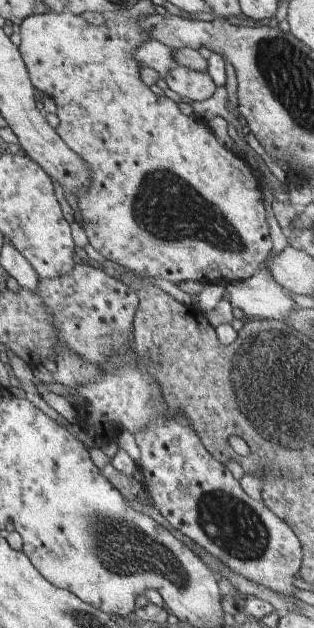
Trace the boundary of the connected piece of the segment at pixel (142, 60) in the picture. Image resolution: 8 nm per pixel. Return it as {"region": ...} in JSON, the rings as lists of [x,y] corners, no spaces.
{"region":[[[157,40],[144,41],[135,51],[134,58],[141,67],[151,67],[163,78],[168,69],[177,65],[174,61],[172,49]]]}

